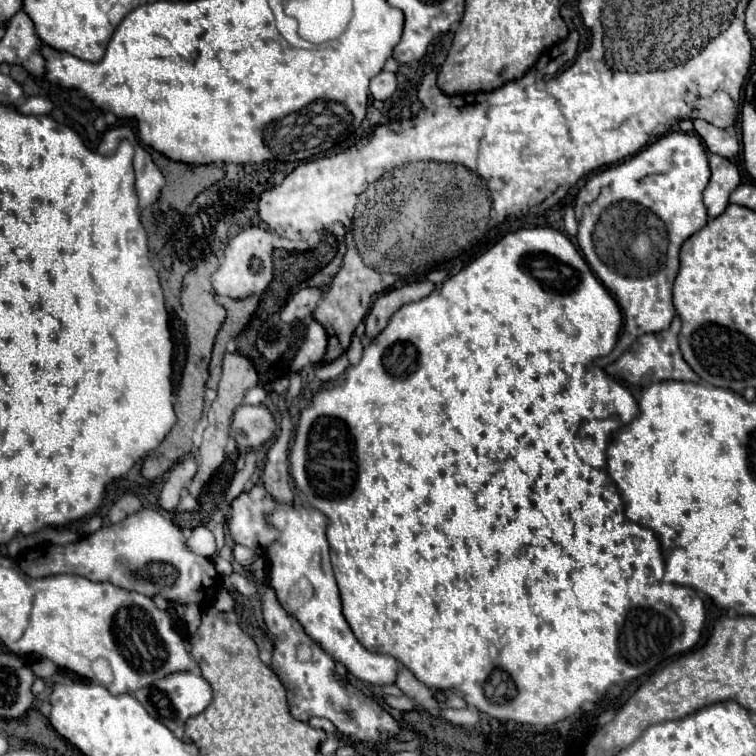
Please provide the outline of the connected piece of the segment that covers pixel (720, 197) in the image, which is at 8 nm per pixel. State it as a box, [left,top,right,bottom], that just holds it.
[703,155,741,219]

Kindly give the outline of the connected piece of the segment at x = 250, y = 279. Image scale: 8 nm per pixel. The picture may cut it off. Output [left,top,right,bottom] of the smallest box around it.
[213,227,273,299]

